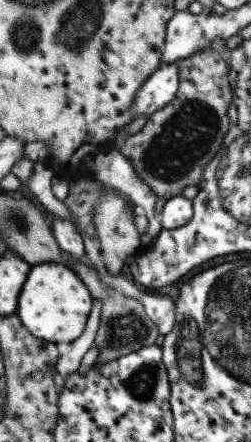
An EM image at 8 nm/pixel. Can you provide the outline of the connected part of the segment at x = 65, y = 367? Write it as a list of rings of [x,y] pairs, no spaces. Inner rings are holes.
[[[93,299],[83,332],[69,346],[61,347],[60,357],[56,361],[56,373],[61,377],[68,377],[78,371],[82,357],[93,344],[93,339],[99,324],[101,301]]]

